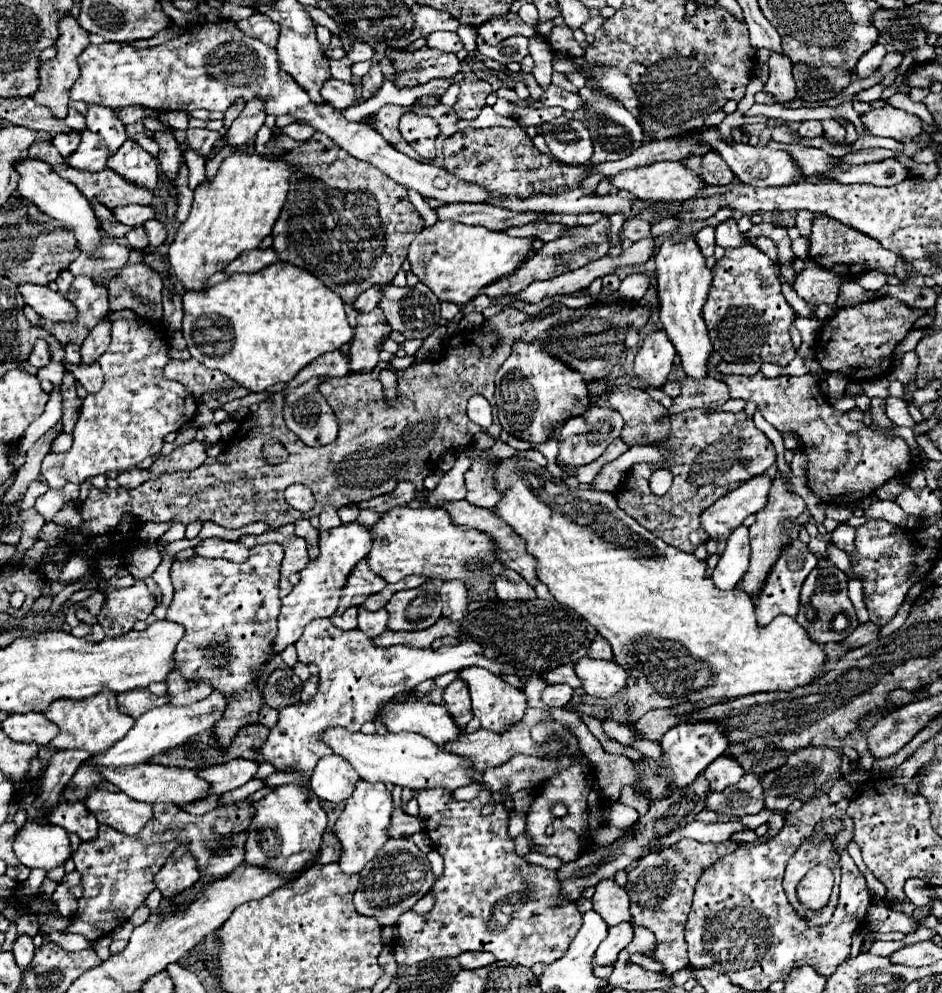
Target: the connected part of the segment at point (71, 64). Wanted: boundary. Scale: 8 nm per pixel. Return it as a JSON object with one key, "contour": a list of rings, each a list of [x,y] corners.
{"contour":[[[70,13],[64,15],[58,23],[58,31],[60,31],[60,37],[56,41],[56,57],[46,61],[46,63],[40,63],[38,67],[38,77],[40,77],[40,89],[32,95],[36,99],[36,103],[44,103],[46,107],[52,109],[52,113],[58,117],[58,119],[64,119],[66,111],[68,111],[68,103],[70,103],[70,89],[72,85],[76,83],[76,79],[80,77],[80,71],[78,71],[78,55],[90,45],[90,39],[88,39],[88,31],[84,31],[78,23],[78,19],[74,19]]]}

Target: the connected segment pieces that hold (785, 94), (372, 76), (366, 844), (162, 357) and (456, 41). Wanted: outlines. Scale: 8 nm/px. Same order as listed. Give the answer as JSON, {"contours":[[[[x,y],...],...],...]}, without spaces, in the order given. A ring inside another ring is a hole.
{"contours":[[[[774,55],[768,61],[770,65],[770,77],[764,85],[764,91],[774,95],[776,103],[788,105],[796,99],[796,87],[792,79],[792,63],[788,55]]],[[[374,63],[374,67],[362,77],[362,101],[370,99],[372,93],[382,87],[382,83],[384,83],[384,75],[380,71],[380,65]]],[[[360,779],[356,783],[356,789],[352,797],[346,801],[346,807],[342,815],[338,817],[334,825],[334,833],[342,843],[342,857],[340,857],[340,867],[344,873],[360,873],[364,863],[374,857],[374,853],[388,841],[386,827],[390,825],[390,813],[392,813],[392,795],[386,789],[384,783],[368,783]]],[[[116,319],[112,323],[112,343],[108,351],[98,359],[104,369],[104,387],[96,395],[88,395],[80,409],[80,419],[74,427],[74,445],[66,453],[50,453],[42,463],[42,475],[52,489],[60,489],[66,483],[82,483],[88,477],[104,475],[108,471],[120,471],[128,467],[136,467],[146,457],[154,457],[160,453],[164,435],[172,431],[180,431],[184,425],[192,423],[198,403],[196,399],[178,383],[168,381],[164,377],[164,367],[170,361],[168,343],[158,331],[142,331],[142,319]]],[[[450,31],[430,33],[426,37],[426,45],[432,49],[438,49],[438,51],[446,51],[446,53],[458,53],[460,49],[464,49],[460,37],[456,33],[450,33]]]]}

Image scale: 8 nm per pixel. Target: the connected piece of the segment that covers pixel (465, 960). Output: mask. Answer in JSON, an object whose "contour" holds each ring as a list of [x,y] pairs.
{"contour":[[[464,953],[464,955],[458,955],[458,961],[464,969],[478,969],[478,967],[486,967],[498,959],[492,953]]]}

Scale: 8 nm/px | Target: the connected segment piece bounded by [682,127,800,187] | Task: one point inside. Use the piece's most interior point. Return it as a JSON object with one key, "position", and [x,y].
{"position":[760,166]}

